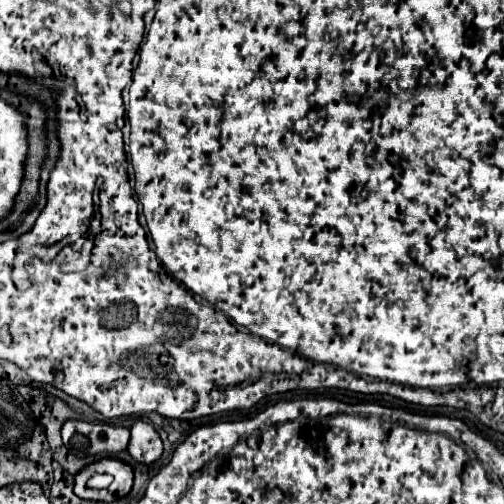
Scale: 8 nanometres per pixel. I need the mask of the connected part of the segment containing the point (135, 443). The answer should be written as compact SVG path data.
M137 420L131 428L131 442L127 444L127 452L141 464L151 464L155 462L161 452L163 452L163 444L161 438L157 434L157 430L145 422L145 420Z

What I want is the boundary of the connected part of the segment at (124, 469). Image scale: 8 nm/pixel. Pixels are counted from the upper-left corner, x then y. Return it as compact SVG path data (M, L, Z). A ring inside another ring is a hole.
M101 458L93 464L87 464L75 474L75 494L83 500L101 500L101 502L113 502L117 498L123 498L129 494L133 486L133 468L117 458ZM95 472L109 472L113 474L113 482L103 488L85 488L85 482L91 478Z

